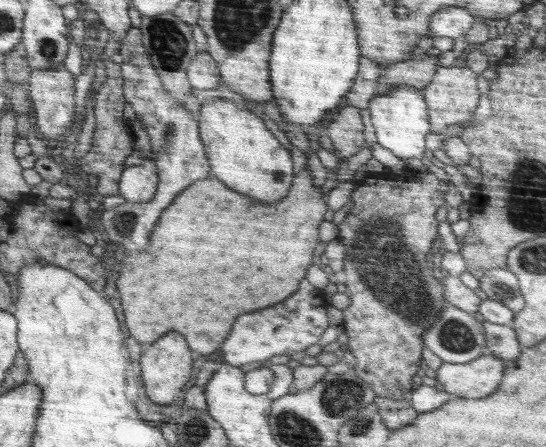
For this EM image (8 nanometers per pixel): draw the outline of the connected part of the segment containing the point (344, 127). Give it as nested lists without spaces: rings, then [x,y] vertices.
[[[344,105],[326,124],[333,143],[333,154],[339,162],[346,161],[365,146],[365,124],[355,106]]]

